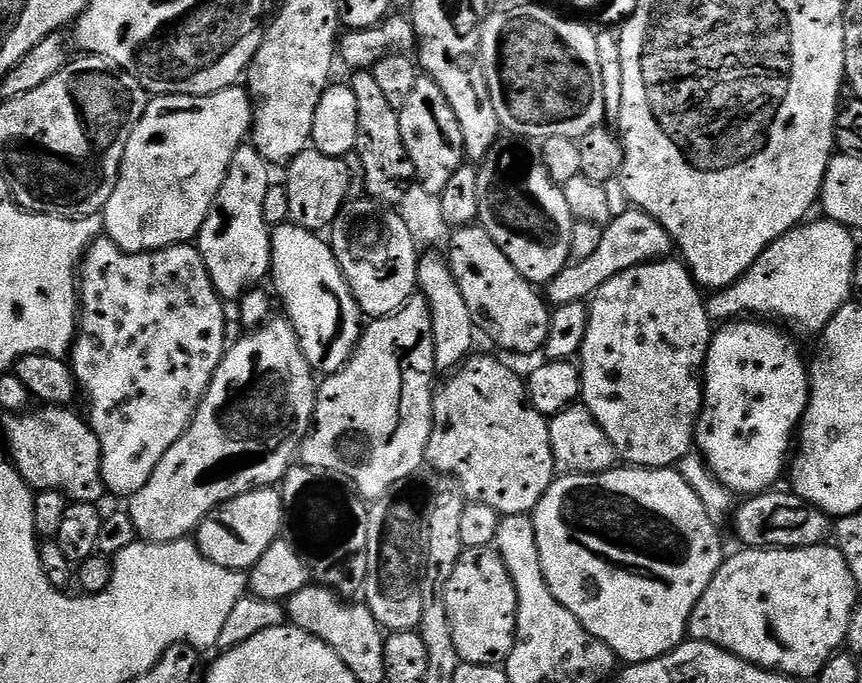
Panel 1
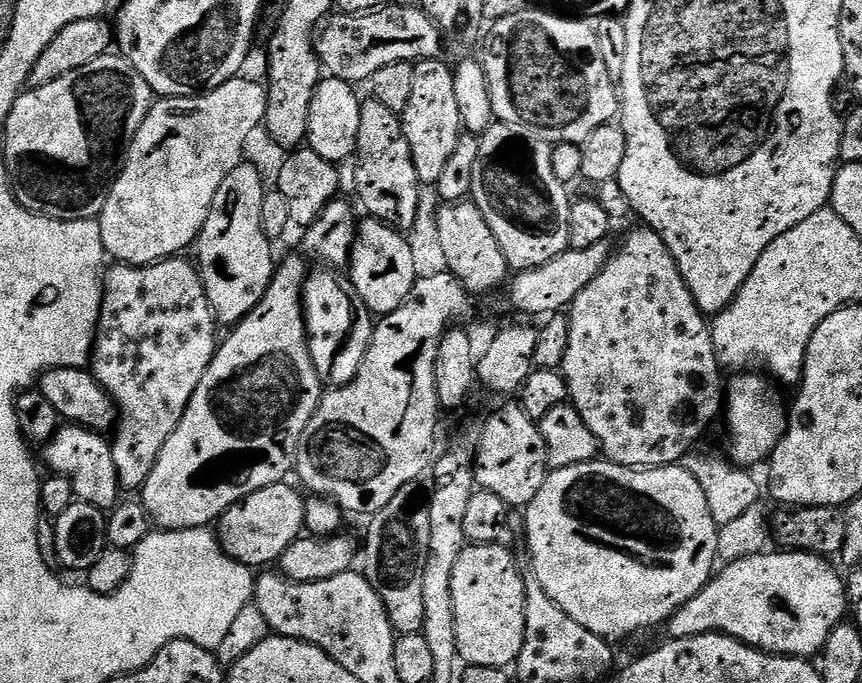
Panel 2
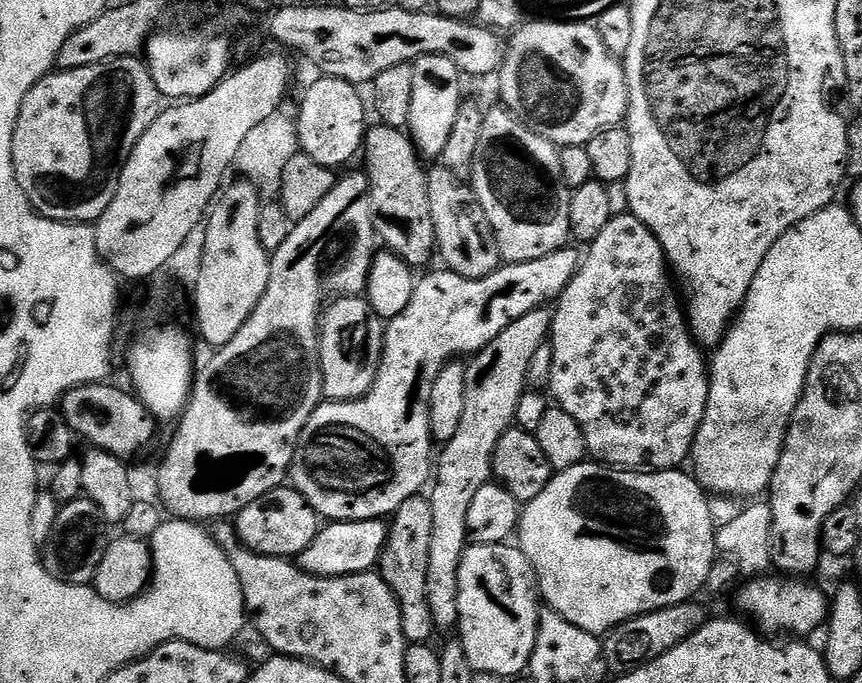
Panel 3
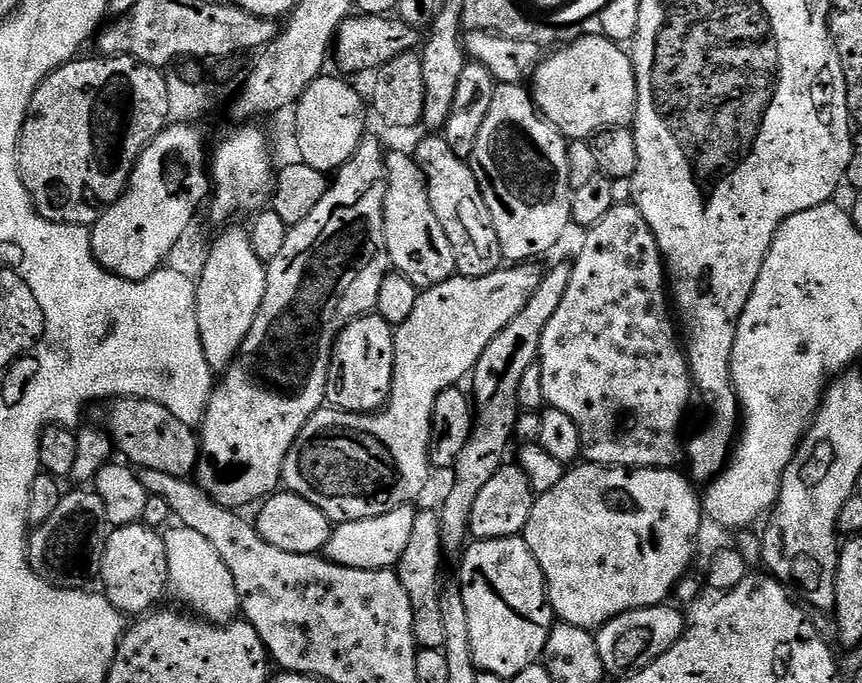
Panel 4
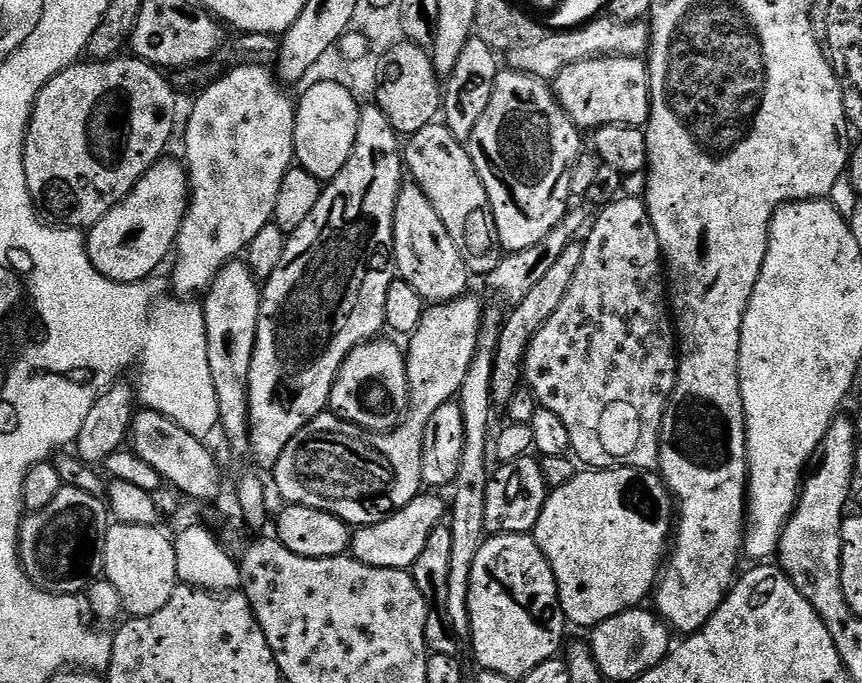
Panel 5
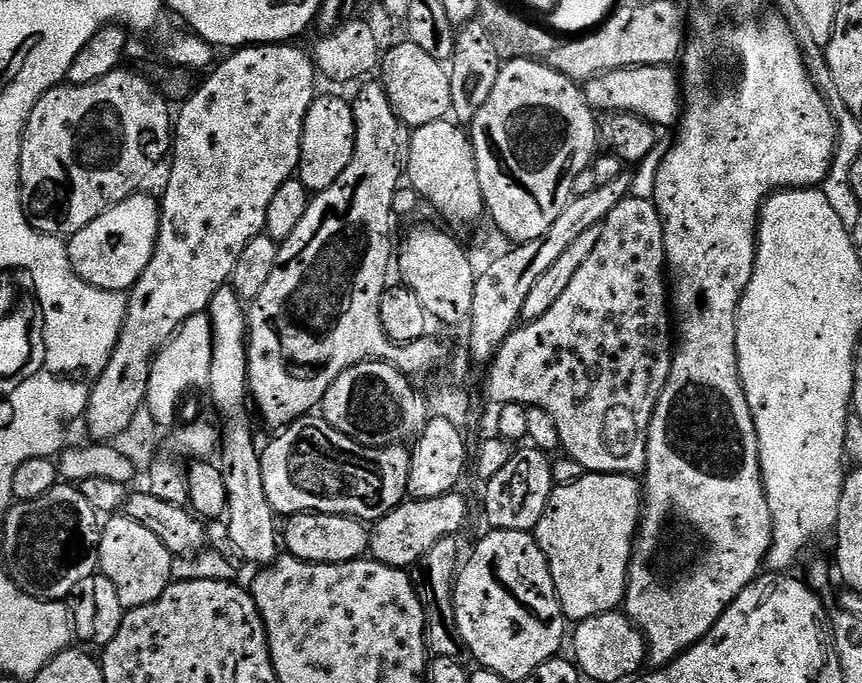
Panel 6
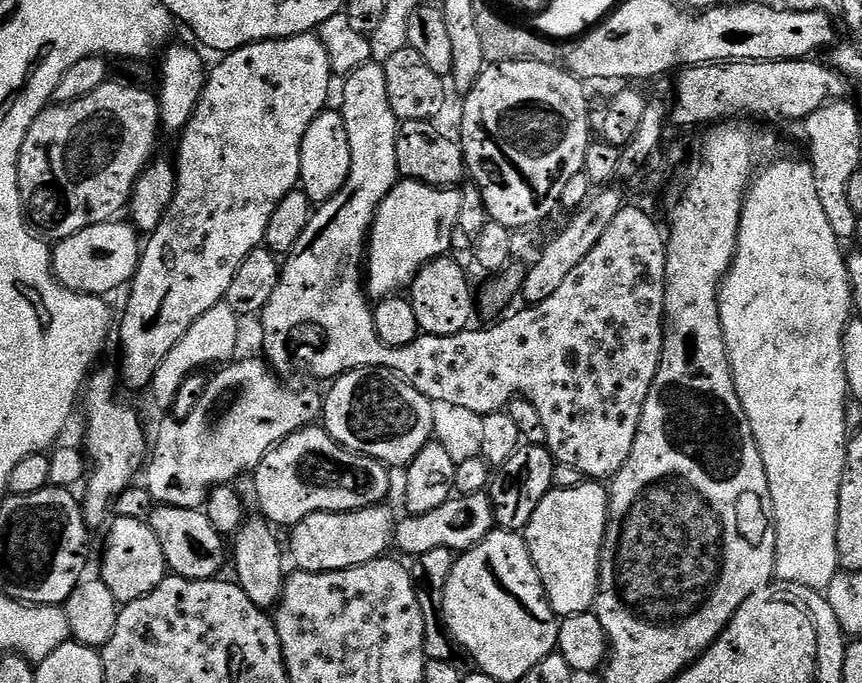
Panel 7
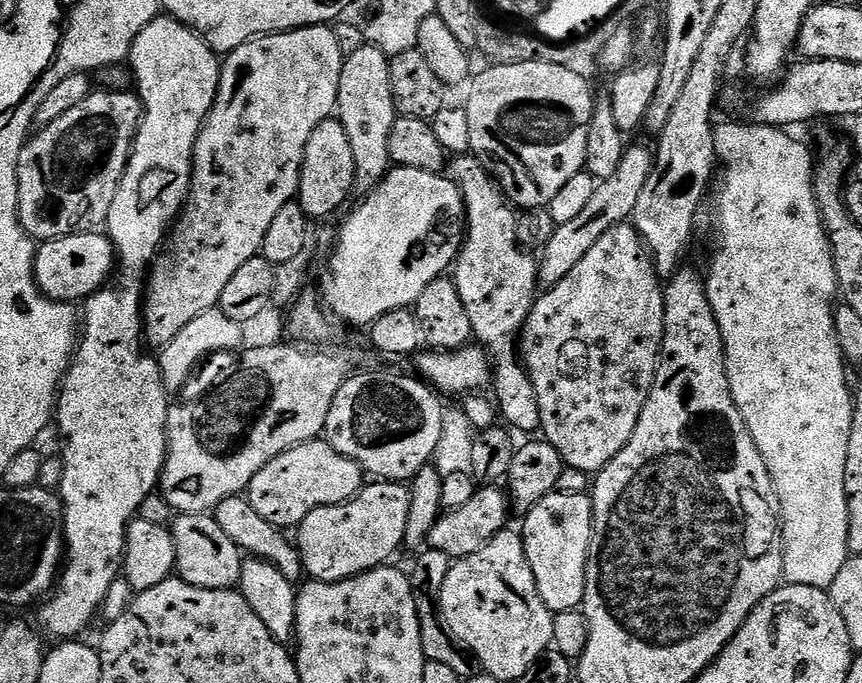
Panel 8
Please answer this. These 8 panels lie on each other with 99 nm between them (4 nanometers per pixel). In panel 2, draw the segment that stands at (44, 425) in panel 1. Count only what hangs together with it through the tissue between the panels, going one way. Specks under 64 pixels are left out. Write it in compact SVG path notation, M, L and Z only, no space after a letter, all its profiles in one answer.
M64 426L43 445L42 452L44 464L49 468L47 471L68 479L77 501L105 510L116 507L122 495L120 479L114 466L111 443L101 433L92 432L89 428Z

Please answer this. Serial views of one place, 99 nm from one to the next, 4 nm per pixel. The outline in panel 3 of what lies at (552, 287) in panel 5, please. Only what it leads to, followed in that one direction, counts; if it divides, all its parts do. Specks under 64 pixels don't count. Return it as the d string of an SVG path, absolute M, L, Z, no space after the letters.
M547 307L530 310L530 314L522 314L518 322L510 322L494 342L490 342L482 351L475 353L467 361L466 367L466 410L462 414L462 422L458 426L458 434L452 441L443 445L438 463L434 468L434 483L430 488L430 499L434 510L434 530L430 534L430 562L428 563L428 597L434 614L434 622L441 633L448 632L459 625L458 618L458 566L462 562L462 554L470 541L466 530L466 513L470 511L470 502L482 486L486 486L494 476L492 459L498 450L498 442L516 424L518 402L529 387L528 371L531 358L538 348L545 344L552 331L553 313Z

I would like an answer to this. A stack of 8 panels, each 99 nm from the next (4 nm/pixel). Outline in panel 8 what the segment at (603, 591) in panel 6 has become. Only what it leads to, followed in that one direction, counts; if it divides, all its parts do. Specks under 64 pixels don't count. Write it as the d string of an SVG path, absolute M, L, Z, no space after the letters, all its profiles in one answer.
M551 492L538 506L534 506L523 517L524 549L530 562L530 570L534 570L534 582L538 586L538 594L542 594L542 602L555 614L571 608L579 609L584 602L586 590L586 566L588 551L592 541L592 498L591 495L578 492Z

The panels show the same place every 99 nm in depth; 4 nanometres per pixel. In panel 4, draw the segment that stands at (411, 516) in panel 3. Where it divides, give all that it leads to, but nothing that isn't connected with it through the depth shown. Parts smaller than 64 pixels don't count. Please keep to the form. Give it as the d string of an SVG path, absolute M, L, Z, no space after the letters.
M417 511L416 521L414 522L414 534L410 536L410 546L406 546L406 554L402 554L398 565L398 575L402 586L406 586L412 593L412 609L414 610L414 632L416 634L416 643L420 648L438 648L443 649L446 642L446 625L442 618L442 602L440 601L441 593L435 592L434 589L440 584L440 563L446 559L444 551L444 535L440 525L439 511L423 512Z

